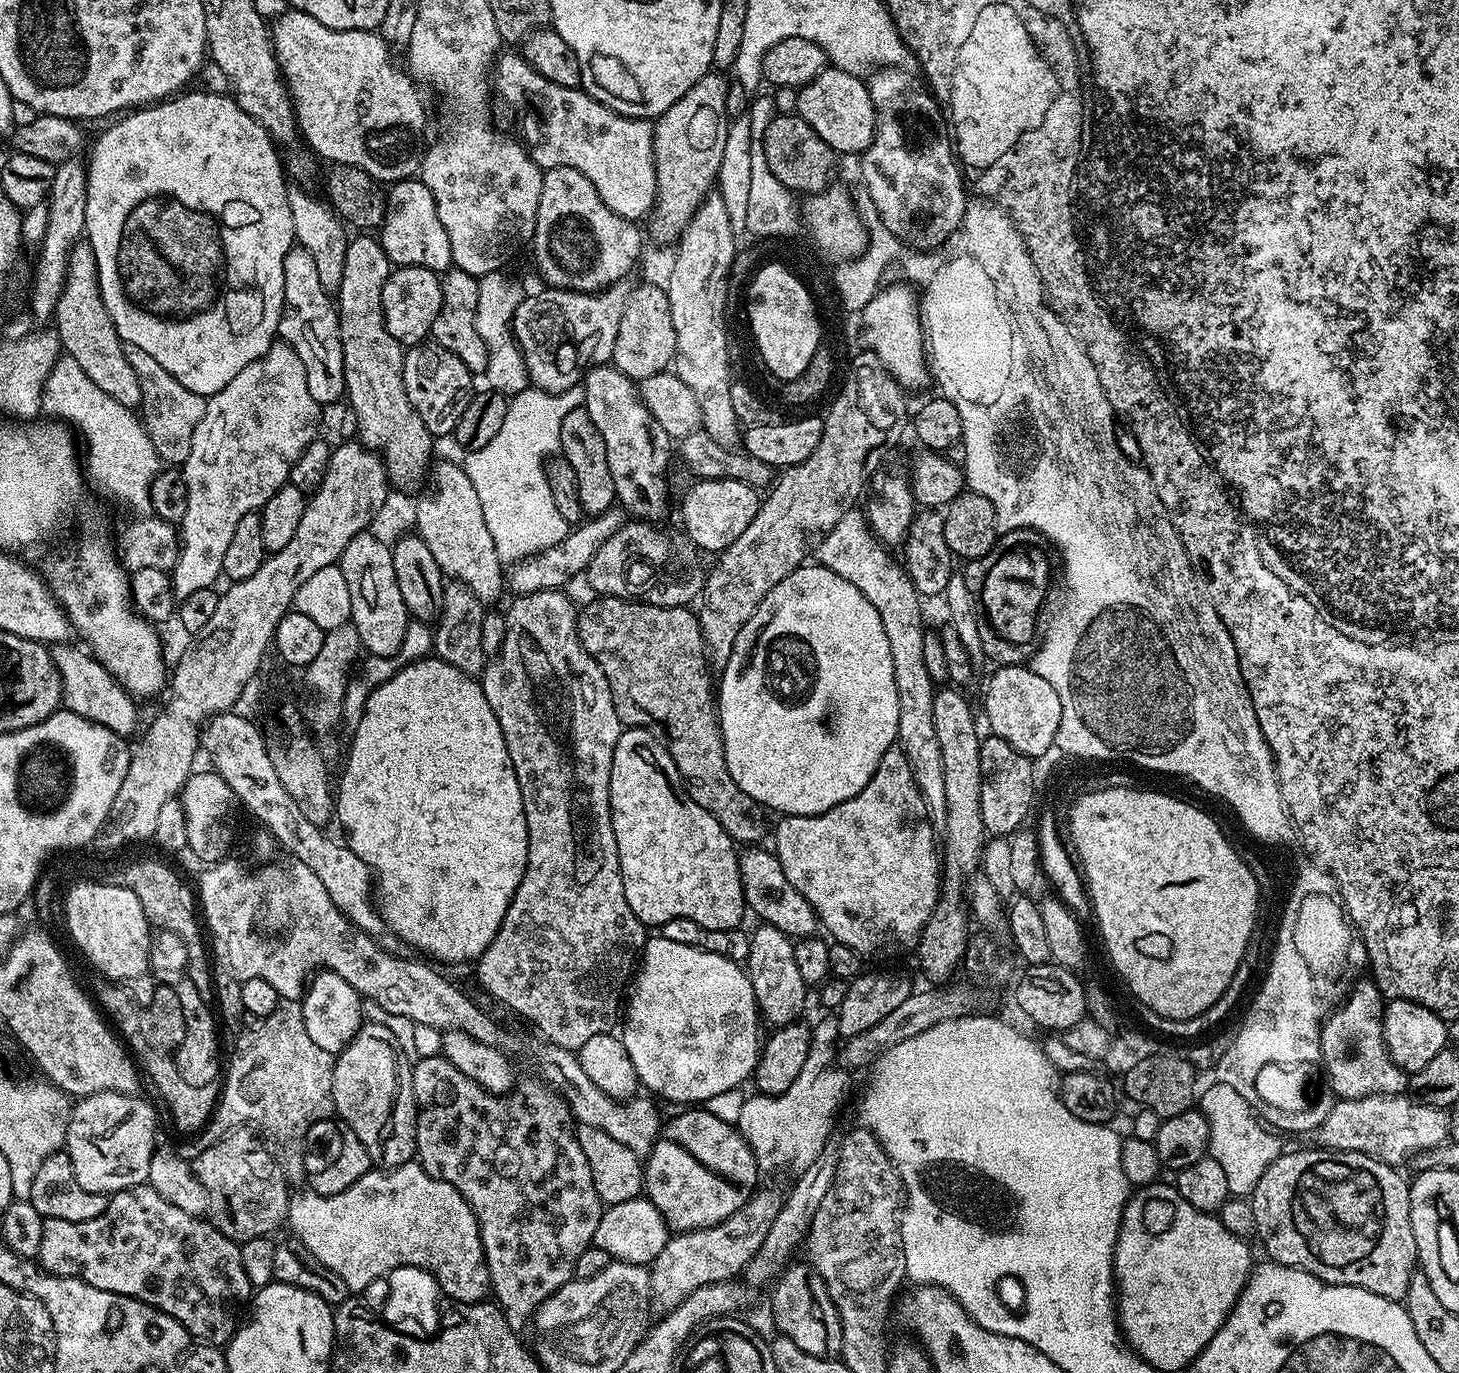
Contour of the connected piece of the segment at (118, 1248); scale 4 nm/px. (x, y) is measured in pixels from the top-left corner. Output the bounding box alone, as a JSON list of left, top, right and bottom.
[38,1182,254,1346]

